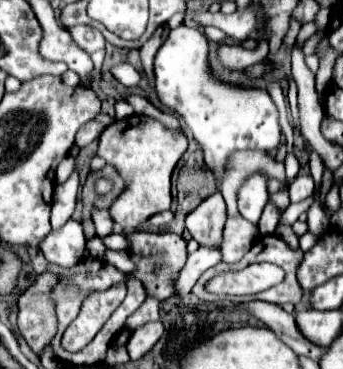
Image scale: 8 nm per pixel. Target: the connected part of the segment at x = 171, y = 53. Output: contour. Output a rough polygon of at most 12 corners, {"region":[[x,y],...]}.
{"region":[[179,26],[155,56],[159,100],[223,176],[231,152],[279,146],[271,96],[215,80]]}

